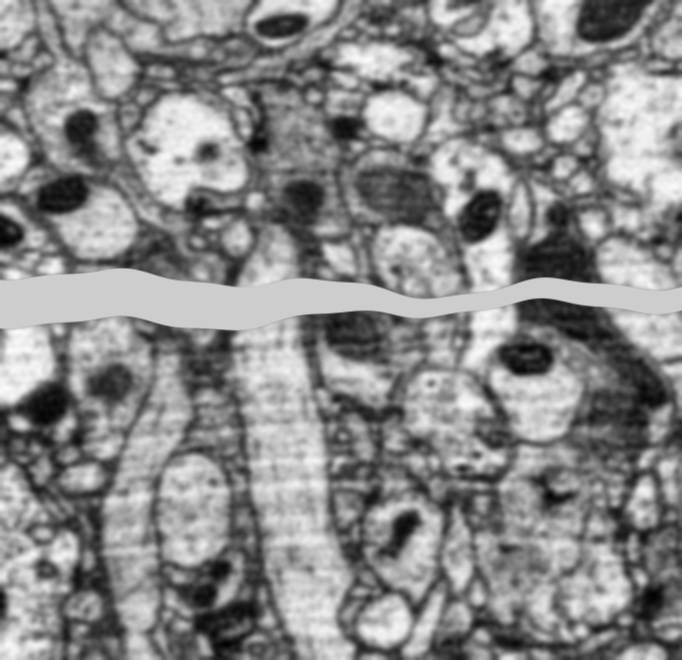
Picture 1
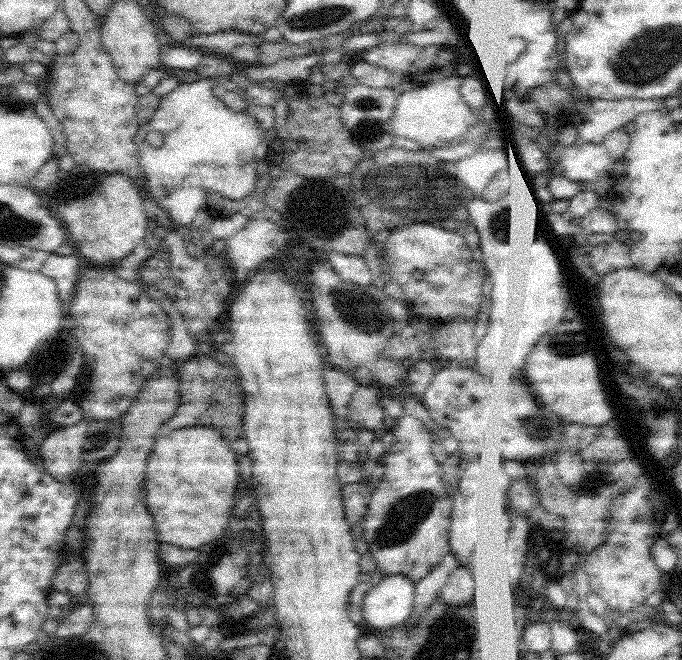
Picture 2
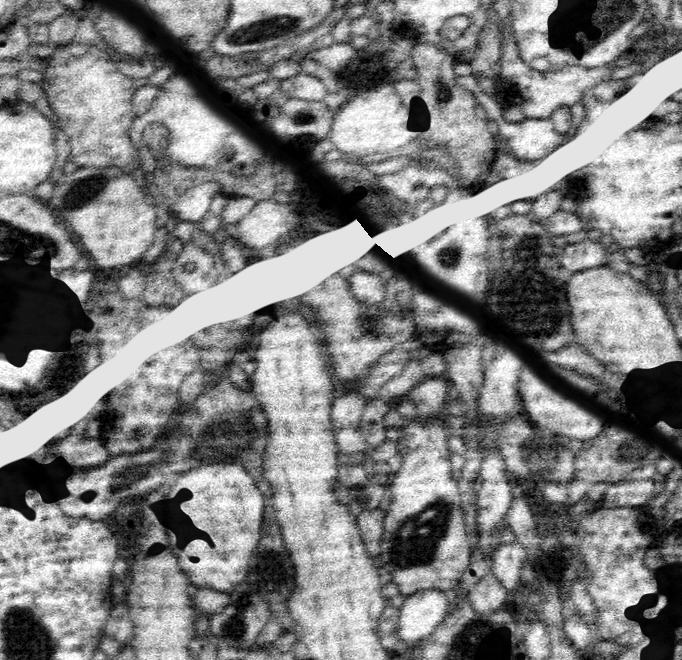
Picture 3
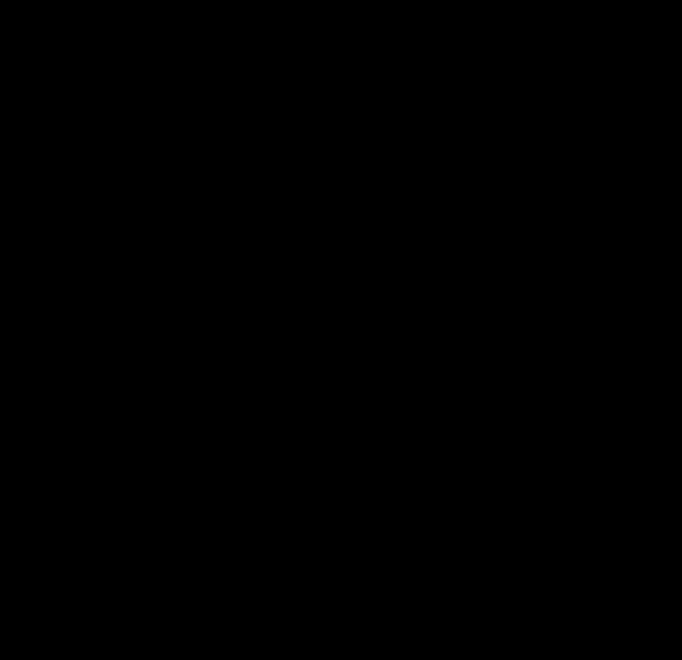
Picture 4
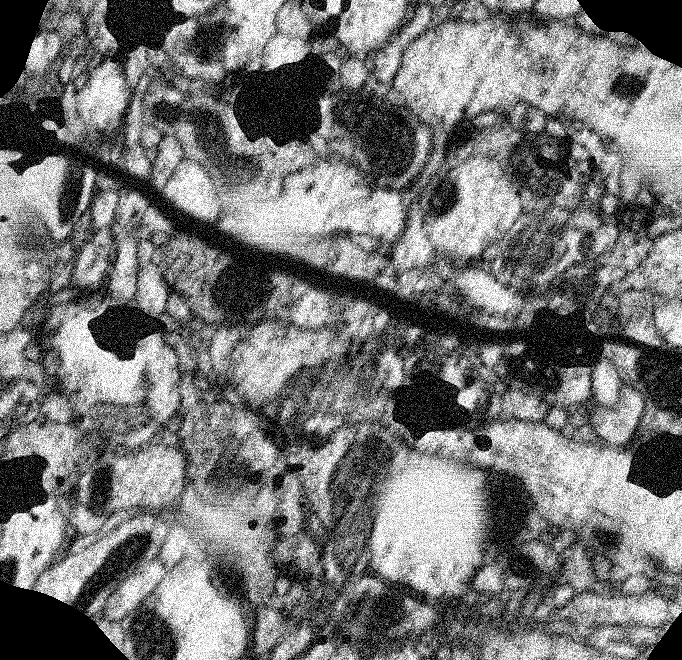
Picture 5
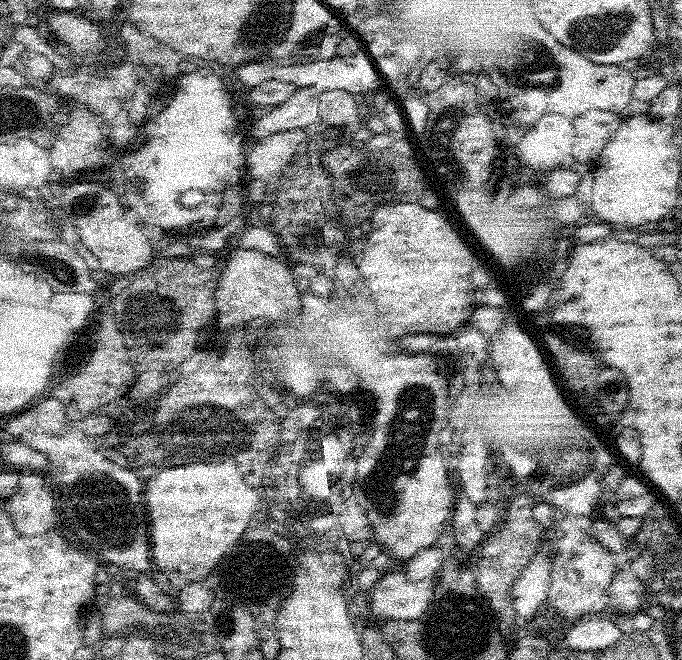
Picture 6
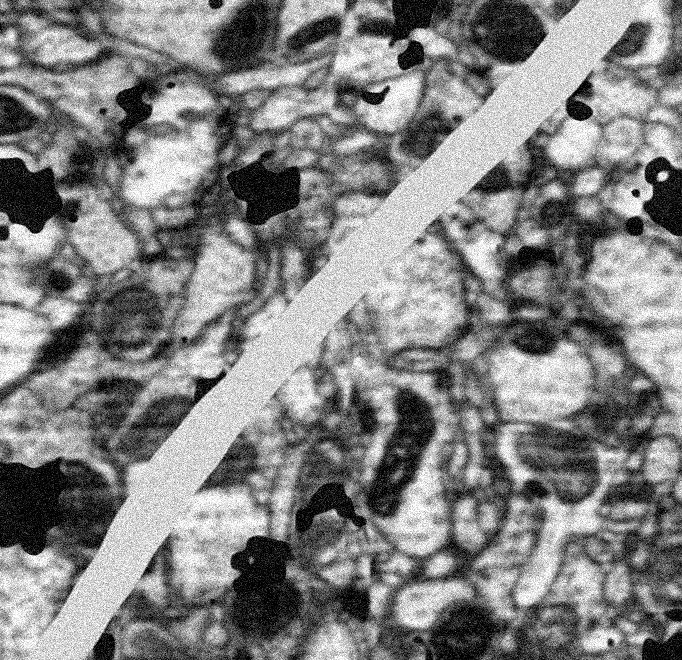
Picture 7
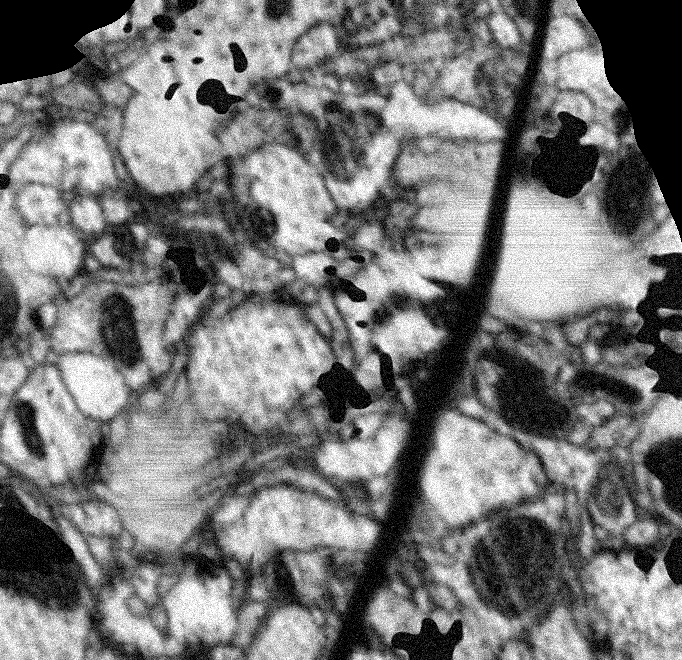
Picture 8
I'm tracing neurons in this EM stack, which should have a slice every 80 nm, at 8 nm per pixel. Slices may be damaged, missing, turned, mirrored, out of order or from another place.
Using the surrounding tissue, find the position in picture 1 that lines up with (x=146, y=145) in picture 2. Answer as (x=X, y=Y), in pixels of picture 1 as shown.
(x=129, y=149)

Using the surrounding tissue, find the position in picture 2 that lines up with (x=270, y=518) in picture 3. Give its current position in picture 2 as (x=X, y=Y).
(x=249, y=485)

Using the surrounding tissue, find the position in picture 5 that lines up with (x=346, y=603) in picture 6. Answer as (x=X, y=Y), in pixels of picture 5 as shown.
(x=577, y=448)

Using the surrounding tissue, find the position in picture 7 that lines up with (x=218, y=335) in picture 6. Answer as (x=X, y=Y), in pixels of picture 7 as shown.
(x=194, y=329)

